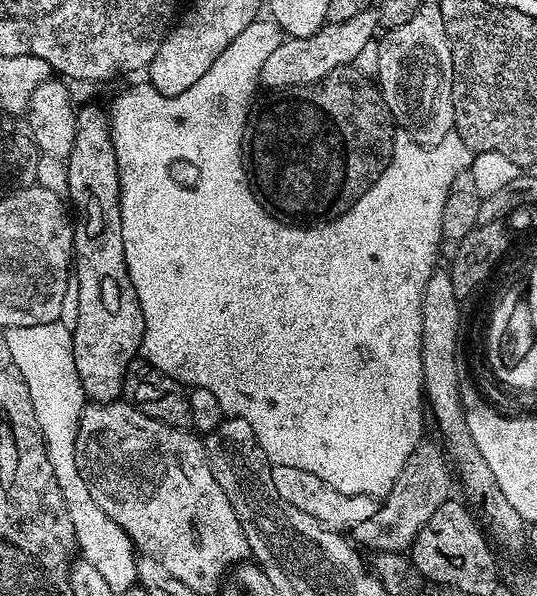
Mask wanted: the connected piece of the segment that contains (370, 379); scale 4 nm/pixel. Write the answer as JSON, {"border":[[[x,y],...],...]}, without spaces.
{"border":[[[257,21],[251,23],[246,25],[246,29],[242,29],[242,33],[238,33],[238,37],[234,37],[234,41],[230,41],[230,45],[226,49],[222,49],[222,53],[214,61],[214,65],[210,65],[207,73],[198,81],[194,81],[194,85],[187,87],[180,95],[159,95],[151,83],[141,81],[137,87],[126,88],[113,101],[112,107],[110,106],[112,144],[114,145],[116,164],[120,174],[120,212],[122,213],[122,241],[126,249],[126,265],[128,266],[130,277],[135,281],[140,303],[144,307],[144,346],[142,355],[159,371],[183,383],[185,388],[201,387],[202,389],[210,389],[210,393],[214,393],[214,398],[218,401],[218,405],[222,405],[225,416],[233,419],[244,419],[246,425],[250,425],[250,429],[254,429],[256,440],[260,442],[260,447],[269,463],[273,465],[290,465],[294,469],[306,469],[306,473],[314,473],[318,477],[322,477],[322,481],[326,481],[326,485],[338,489],[338,493],[383,497],[392,488],[394,481],[398,481],[398,473],[402,473],[406,461],[410,461],[417,454],[416,446],[419,445],[420,438],[424,435],[426,403],[422,398],[424,390],[424,374],[422,373],[422,301],[424,300],[426,281],[438,267],[439,245],[440,240],[444,237],[442,233],[442,205],[446,205],[446,193],[450,189],[454,177],[458,177],[458,173],[471,168],[474,152],[455,133],[446,136],[437,147],[424,147],[421,143],[417,147],[412,147],[414,143],[412,138],[400,139],[400,143],[396,143],[396,163],[392,163],[392,167],[388,167],[388,175],[384,175],[384,179],[380,179],[380,183],[376,183],[376,187],[372,187],[372,191],[368,191],[368,195],[364,195],[364,199],[360,199],[360,204],[357,205],[356,211],[351,211],[348,214],[348,219],[340,219],[340,223],[332,223],[332,227],[329,227],[324,221],[317,222],[315,225],[293,225],[291,222],[277,217],[260,202],[260,198],[257,197],[251,183],[248,182],[248,168],[244,165],[244,126],[248,120],[250,104],[253,102],[252,94],[255,93],[256,87],[258,88],[260,83],[262,65],[266,65],[266,57],[270,57],[270,53],[274,53],[274,49],[278,49],[278,45],[284,42],[285,38],[284,32],[274,22],[265,21],[263,23],[263,21]]]}

